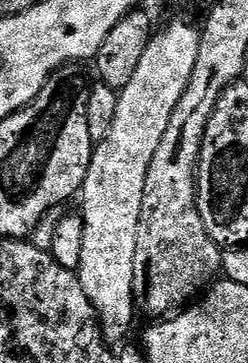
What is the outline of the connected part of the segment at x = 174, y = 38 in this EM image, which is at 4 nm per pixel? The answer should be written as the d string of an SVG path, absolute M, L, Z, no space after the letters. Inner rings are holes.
M172 21L153 36L130 83L119 90L114 127L110 127L110 135L93 148L84 187L78 194L81 201L78 209L84 218L78 276L82 291L86 291L86 299L90 299L100 320L102 335L112 347L125 340L123 337L132 329L136 309L138 313L134 267L146 175L150 171L150 159L154 159L162 144L162 135L166 135L166 127L170 127L170 115L174 115L174 107L178 107L178 99L182 99L190 75L194 75L200 32L188 21Z

